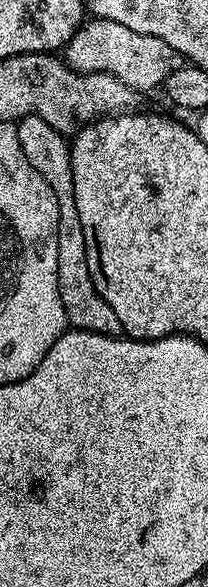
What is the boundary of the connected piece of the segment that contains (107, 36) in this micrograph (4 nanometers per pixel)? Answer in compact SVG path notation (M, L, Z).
M96 18L82 23L64 49L63 59L77 72L111 74L138 94L145 94L152 88L160 89L167 77L183 64L183 57L171 50L163 38L151 38L151 34L135 34L135 30L119 26L119 22Z

